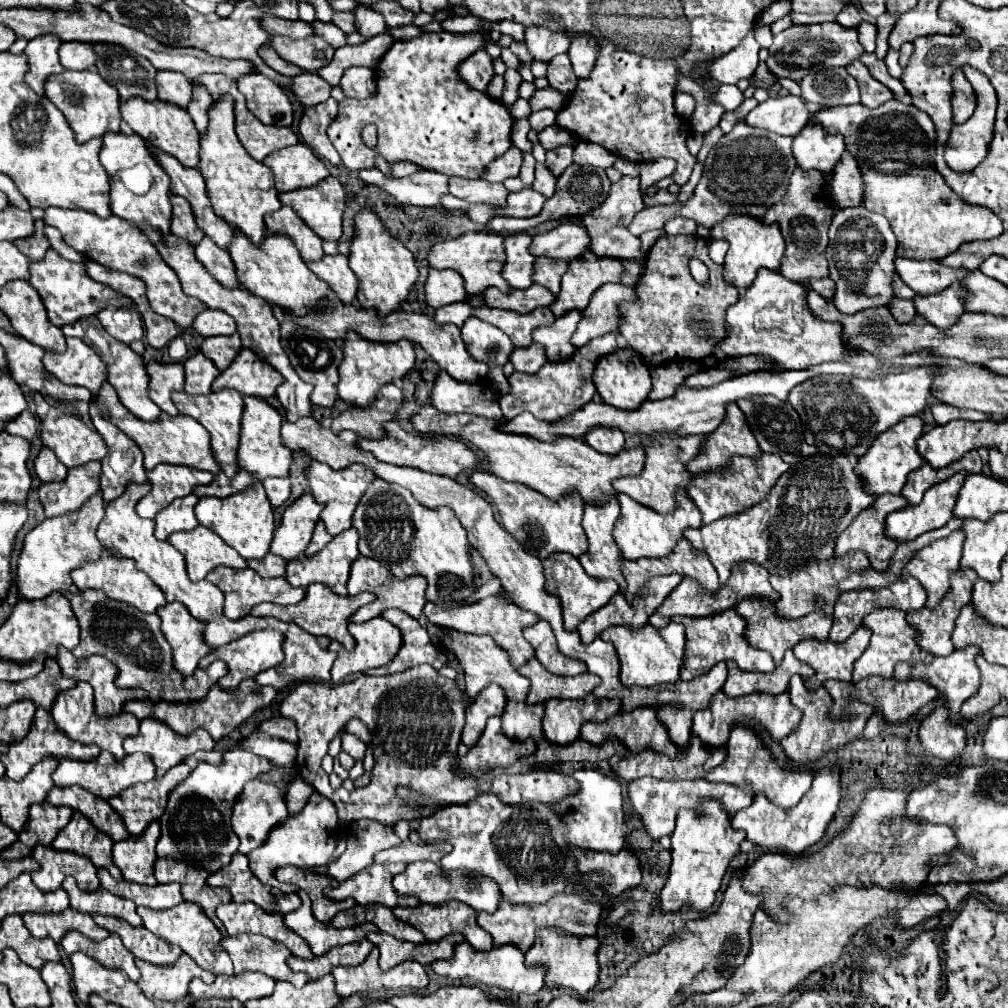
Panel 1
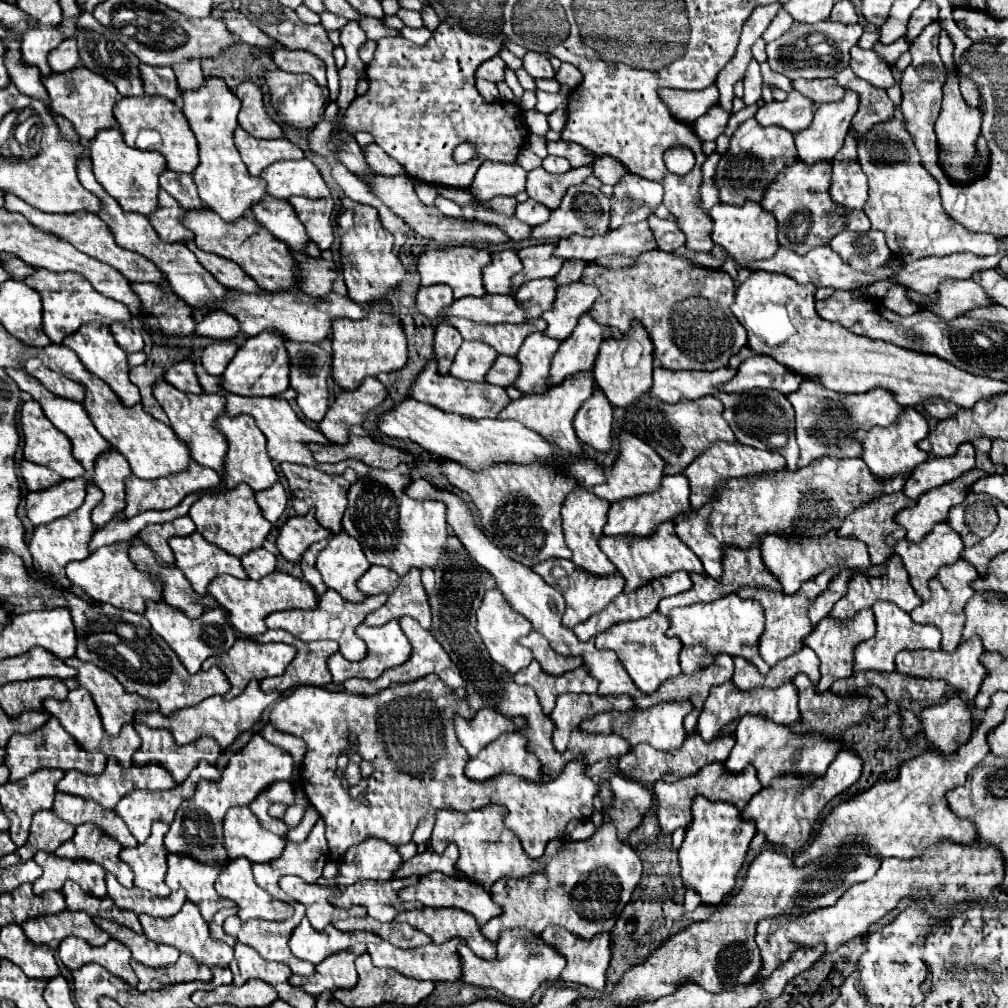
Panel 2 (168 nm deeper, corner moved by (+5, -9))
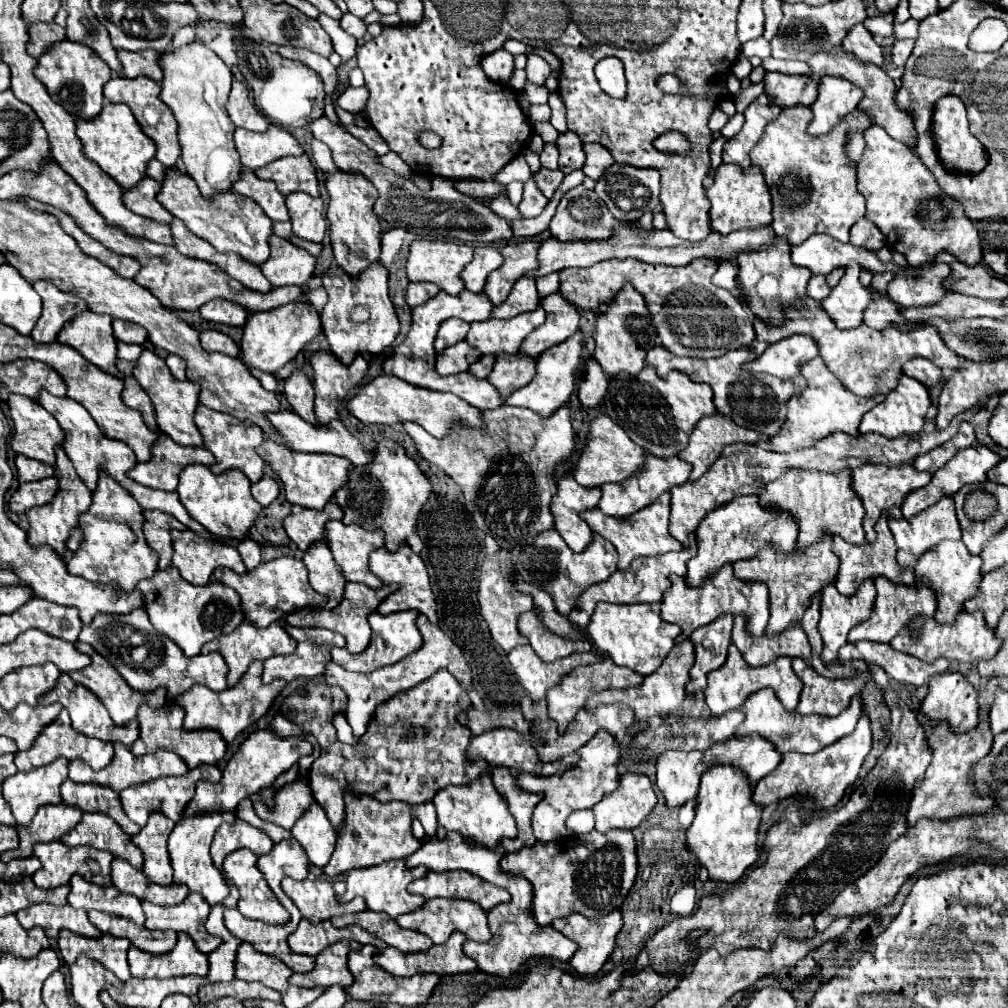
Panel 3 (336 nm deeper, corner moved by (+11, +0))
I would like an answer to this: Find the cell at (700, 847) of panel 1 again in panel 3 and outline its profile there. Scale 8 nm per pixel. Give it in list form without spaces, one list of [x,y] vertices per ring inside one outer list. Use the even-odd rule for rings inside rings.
[[[713,766],[701,776],[697,794],[697,808],[693,824],[687,828],[687,848],[693,852],[703,868],[707,868],[713,882],[737,882],[743,872],[757,860],[757,824],[761,820],[761,808],[751,802],[751,786],[745,774],[731,766]]]

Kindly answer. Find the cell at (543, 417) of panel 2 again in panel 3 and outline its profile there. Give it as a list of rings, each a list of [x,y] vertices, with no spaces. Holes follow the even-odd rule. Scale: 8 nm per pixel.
[[[565,402],[557,412],[553,412],[547,418],[527,408],[505,404],[497,410],[483,412],[485,430],[455,428],[453,434],[447,436],[447,440],[437,440],[429,436],[417,424],[403,424],[403,428],[415,440],[419,454],[431,464],[439,466],[445,474],[449,474],[455,480],[455,484],[463,490],[465,506],[471,512],[475,524],[485,534],[491,534],[503,550],[513,552],[513,548],[521,550],[521,546],[531,544],[541,532],[555,528],[553,514],[549,510],[551,498],[557,494],[557,482],[553,478],[555,478],[557,466],[563,464],[575,452],[575,438],[573,438],[573,426],[571,426],[569,412],[571,412],[569,402]]]

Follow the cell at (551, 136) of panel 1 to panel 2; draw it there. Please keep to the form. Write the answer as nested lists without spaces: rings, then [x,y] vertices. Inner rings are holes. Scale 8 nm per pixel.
[[[567,141],[547,143],[547,149],[549,149],[549,155],[565,157],[573,169],[583,167],[583,165],[591,165],[595,161],[595,157],[591,153],[587,153],[581,145],[575,145],[575,143],[567,143]]]

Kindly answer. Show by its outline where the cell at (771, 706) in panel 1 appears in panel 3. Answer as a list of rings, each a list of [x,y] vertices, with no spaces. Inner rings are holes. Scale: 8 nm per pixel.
[[[733,644],[729,646],[727,662],[719,670],[709,672],[707,680],[709,682],[707,682],[707,688],[705,688],[705,702],[715,716],[721,716],[729,710],[739,708],[749,694],[753,694],[761,688],[773,688],[775,696],[779,698],[783,708],[787,712],[793,712],[797,708],[799,694],[801,694],[801,688],[803,688],[801,680],[795,676],[793,668],[791,668],[791,658],[777,658],[773,664],[769,664],[765,668],[749,668],[749,664],[745,664],[745,660],[741,660],[741,654],[737,652],[737,648]]]

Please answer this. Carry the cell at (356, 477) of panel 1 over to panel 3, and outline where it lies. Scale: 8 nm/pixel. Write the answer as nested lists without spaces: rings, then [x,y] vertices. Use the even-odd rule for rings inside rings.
[[[265,440],[259,448],[257,454],[271,464],[271,468],[277,472],[277,476],[283,482],[285,496],[291,504],[311,508],[311,510],[321,510],[333,494],[345,484],[345,478],[349,474],[351,462],[345,460],[343,456],[333,456],[333,454],[303,454],[295,450],[287,450],[271,440]]]

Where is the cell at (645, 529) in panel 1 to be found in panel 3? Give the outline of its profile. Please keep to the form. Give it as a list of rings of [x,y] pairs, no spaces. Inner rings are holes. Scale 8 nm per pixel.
[[[647,454],[647,462],[645,462],[645,470],[643,472],[639,472],[637,476],[631,476],[623,484],[605,484],[605,486],[601,486],[603,496],[601,496],[599,504],[597,504],[597,508],[603,514],[615,516],[615,518],[631,516],[635,512],[639,512],[641,508],[653,504],[663,492],[669,492],[671,488],[685,484],[687,478],[689,478],[689,474],[691,474],[689,464],[685,464],[679,458],[673,458],[673,460],[657,460],[657,456],[649,456]]]

